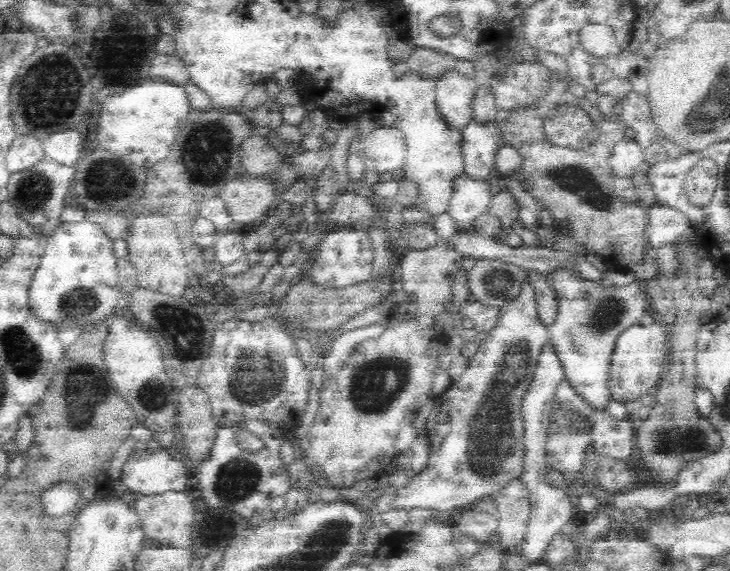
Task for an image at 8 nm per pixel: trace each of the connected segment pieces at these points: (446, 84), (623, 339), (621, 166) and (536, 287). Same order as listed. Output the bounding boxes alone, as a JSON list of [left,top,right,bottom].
[[435,69,480,128],[610,311,668,402],[608,136,642,178],[526,269,557,326]]

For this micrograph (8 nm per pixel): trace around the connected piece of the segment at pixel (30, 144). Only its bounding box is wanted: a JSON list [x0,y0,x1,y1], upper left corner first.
[6,137,43,174]

